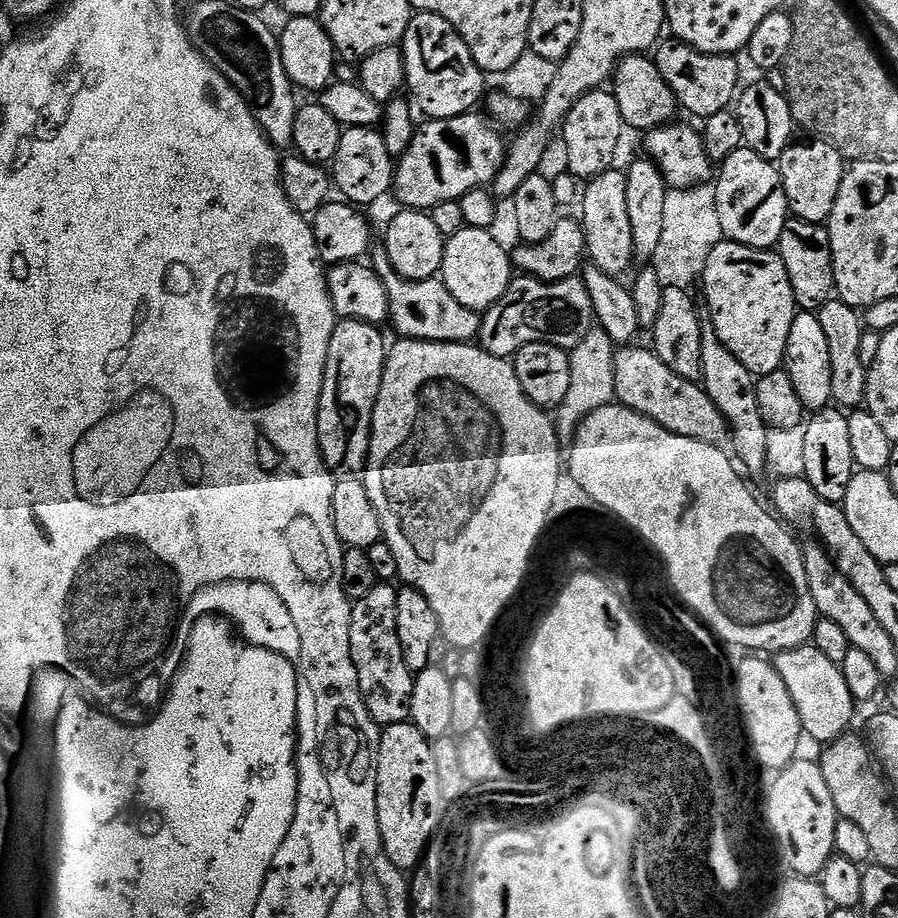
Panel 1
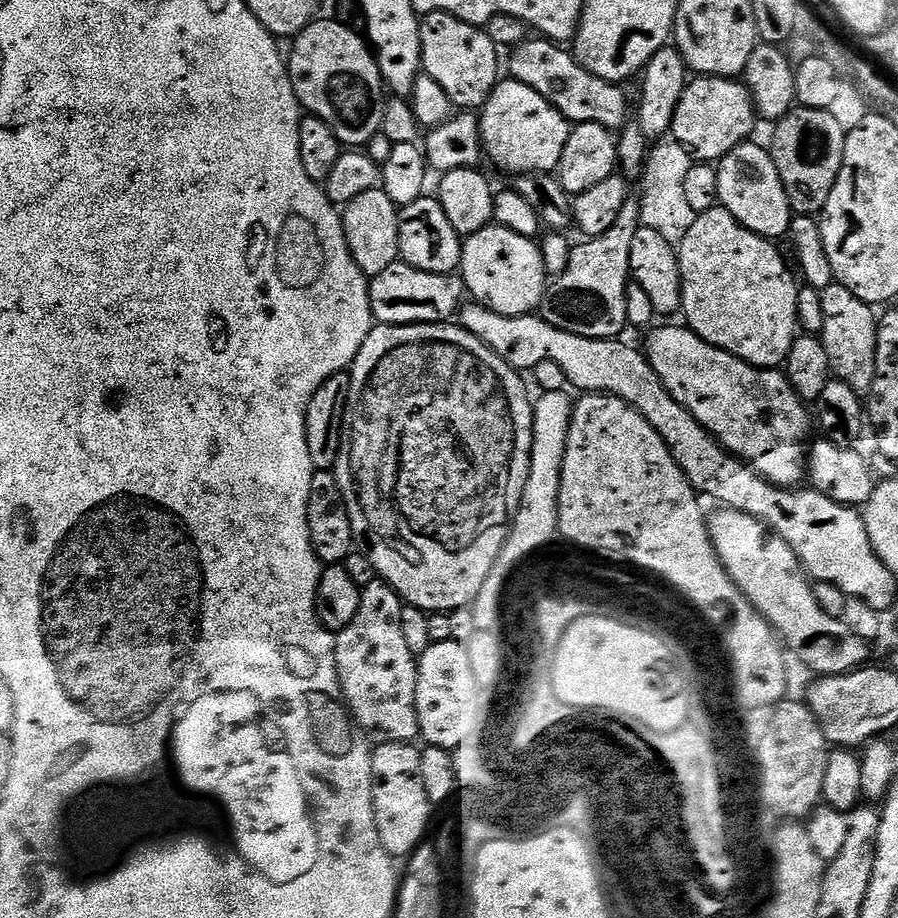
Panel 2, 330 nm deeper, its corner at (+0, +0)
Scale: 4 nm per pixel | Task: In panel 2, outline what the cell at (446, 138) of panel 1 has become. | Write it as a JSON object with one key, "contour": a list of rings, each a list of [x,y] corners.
{"contour":[[[511,78],[497,83],[484,107],[479,109],[478,119],[483,155],[492,159],[494,167],[513,172],[516,178],[555,173],[573,129],[566,117],[553,104],[546,102],[542,94]]]}

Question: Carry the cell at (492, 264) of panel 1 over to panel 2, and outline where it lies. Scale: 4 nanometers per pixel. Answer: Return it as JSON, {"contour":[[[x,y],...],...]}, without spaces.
{"contour":[[[495,222],[463,241],[458,275],[464,282],[467,295],[475,303],[483,304],[490,311],[503,316],[526,316],[535,313],[544,297],[544,289],[550,283],[550,277],[544,271],[539,243],[533,237],[514,234],[514,230],[503,228]]]}

